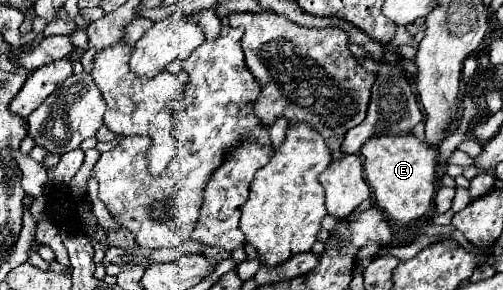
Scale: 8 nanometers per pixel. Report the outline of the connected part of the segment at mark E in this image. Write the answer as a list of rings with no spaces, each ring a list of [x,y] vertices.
[[[413,134],[409,136],[381,136],[371,138],[361,148],[363,168],[371,186],[375,204],[383,210],[391,224],[409,226],[421,220],[431,208],[435,194],[435,150],[419,142]]]

